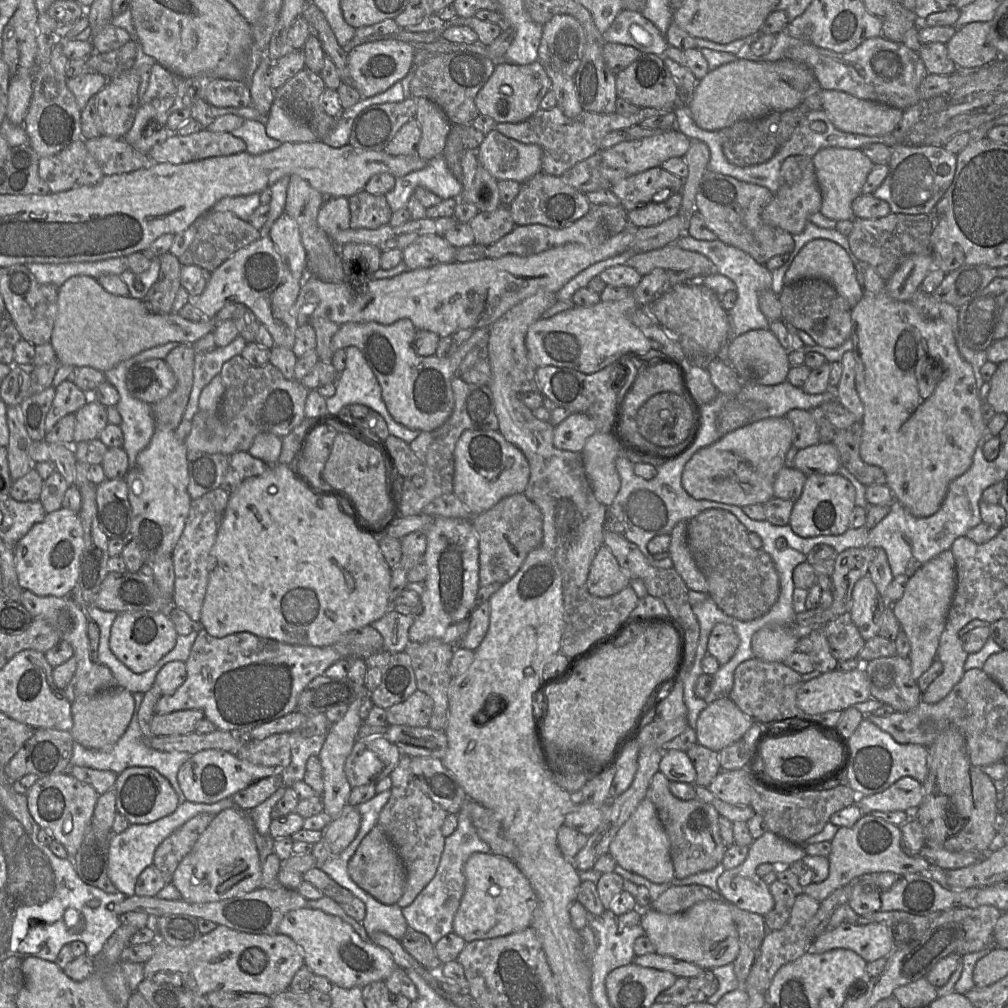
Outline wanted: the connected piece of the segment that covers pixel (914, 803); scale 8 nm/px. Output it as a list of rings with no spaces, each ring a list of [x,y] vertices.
[[[905,776],[880,793],[858,796],[856,805],[865,815],[872,811],[907,811],[910,808],[917,808],[922,799],[923,783]]]

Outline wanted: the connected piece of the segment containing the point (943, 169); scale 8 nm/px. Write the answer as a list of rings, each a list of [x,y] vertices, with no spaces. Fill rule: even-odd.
[[[897,144],[887,165],[888,174],[873,195],[886,201],[892,213],[931,214],[954,179],[957,154],[941,146]]]

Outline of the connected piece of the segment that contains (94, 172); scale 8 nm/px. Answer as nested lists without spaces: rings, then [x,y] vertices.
[[[85,141],[73,142],[55,155],[39,157],[39,176],[51,193],[94,185],[103,178],[104,174],[88,152]]]

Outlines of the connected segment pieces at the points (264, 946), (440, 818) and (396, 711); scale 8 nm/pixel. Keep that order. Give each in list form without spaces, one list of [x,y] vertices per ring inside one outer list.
[[[217,925],[213,931],[203,934],[188,946],[172,947],[159,939],[152,944],[154,954],[144,963],[144,979],[199,996],[225,991],[272,997],[288,990],[295,973],[304,966],[302,951],[290,937],[244,933],[223,925]]]
[[[402,754],[389,774],[392,780],[391,796],[378,818],[378,825],[393,843],[406,870],[405,889],[397,902],[401,909],[410,905],[436,874],[445,841],[441,830],[448,814],[416,784],[410,766],[411,760],[412,756]]]
[[[417,689],[405,701],[386,709],[389,725],[427,727],[433,713],[433,700]]]

